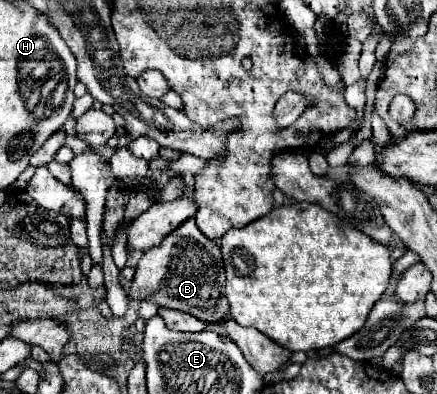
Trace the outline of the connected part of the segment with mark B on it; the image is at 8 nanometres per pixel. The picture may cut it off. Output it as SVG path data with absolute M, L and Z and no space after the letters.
M190 218L168 234L158 248L144 252L132 280L130 296L134 300L150 300L158 306L192 314L208 324L218 324L230 316L224 282L226 274L218 244L206 238L198 230L194 218Z

